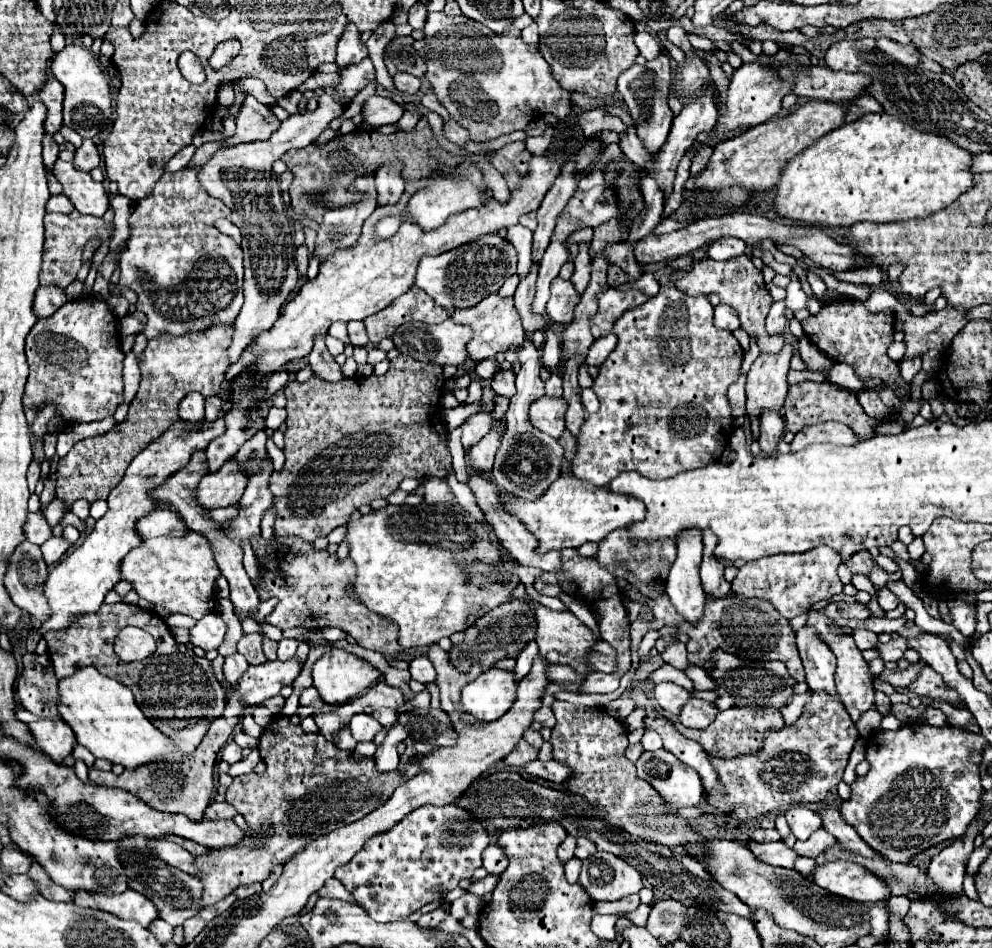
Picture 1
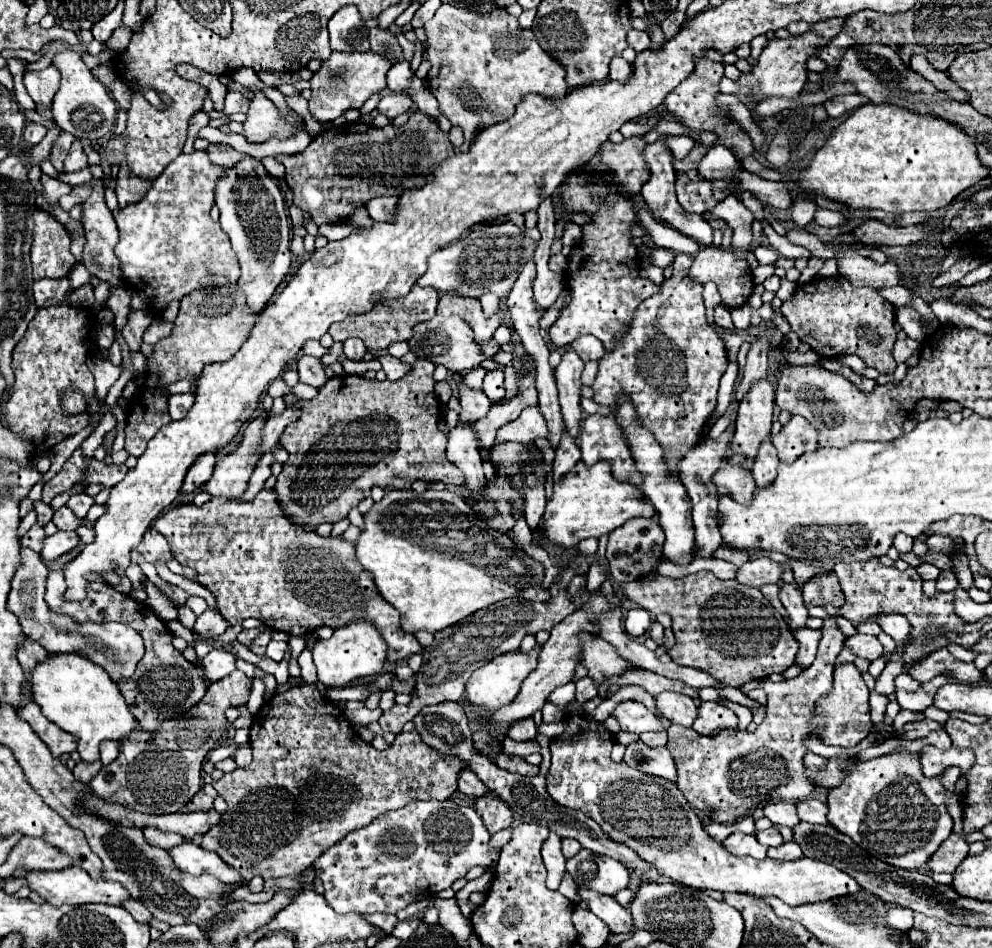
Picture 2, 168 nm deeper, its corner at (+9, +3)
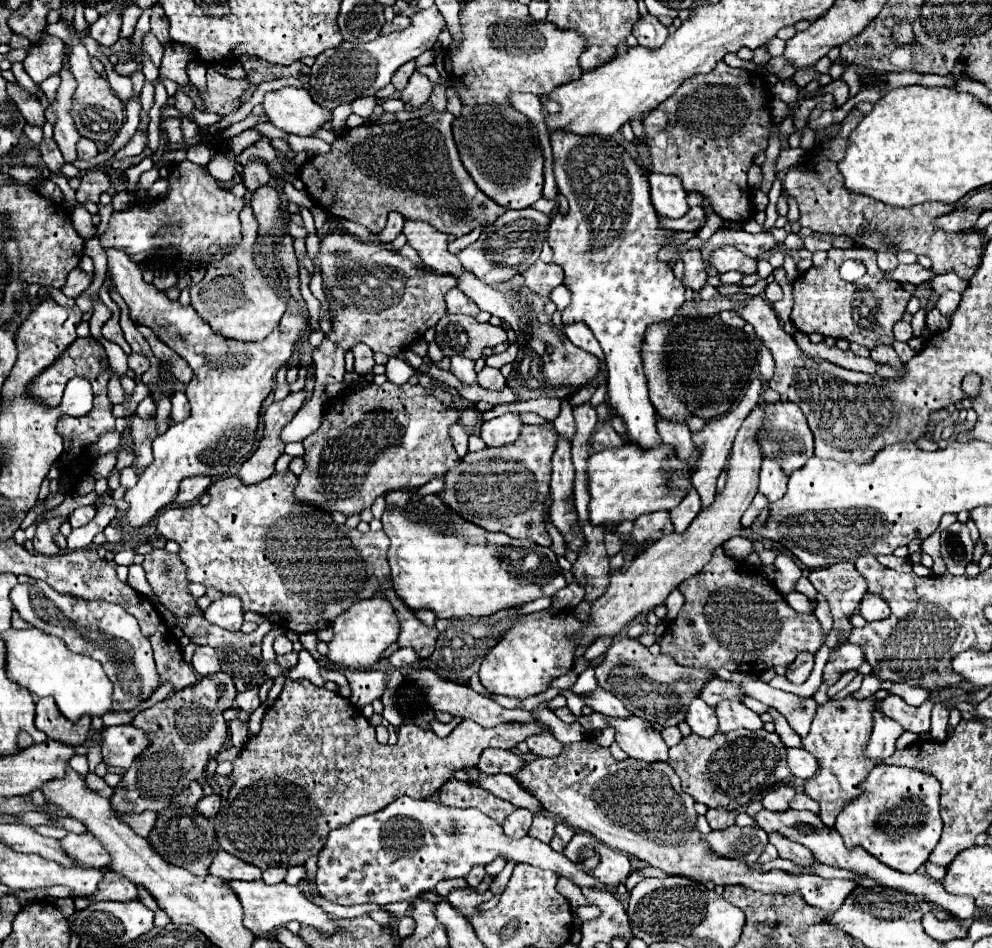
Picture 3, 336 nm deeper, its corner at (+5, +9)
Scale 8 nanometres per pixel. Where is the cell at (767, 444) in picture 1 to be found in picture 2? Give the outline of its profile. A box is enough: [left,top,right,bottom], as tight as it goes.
[752,439,778,487]

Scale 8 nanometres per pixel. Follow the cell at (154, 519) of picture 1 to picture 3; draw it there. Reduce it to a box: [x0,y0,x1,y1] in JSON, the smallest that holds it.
[156,471,438,659]

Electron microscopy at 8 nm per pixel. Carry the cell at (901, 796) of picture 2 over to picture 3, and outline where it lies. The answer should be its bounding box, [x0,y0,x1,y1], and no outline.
[834,763,942,873]

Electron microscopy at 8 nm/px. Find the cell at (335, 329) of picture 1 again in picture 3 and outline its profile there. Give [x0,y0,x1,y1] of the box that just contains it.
[280,231,458,443]

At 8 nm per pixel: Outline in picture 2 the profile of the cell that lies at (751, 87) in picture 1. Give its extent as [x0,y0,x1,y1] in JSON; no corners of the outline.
[736,17,844,101]

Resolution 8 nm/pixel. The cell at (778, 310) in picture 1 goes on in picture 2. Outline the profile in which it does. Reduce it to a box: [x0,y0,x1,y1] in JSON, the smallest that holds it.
[736,333,770,403]

